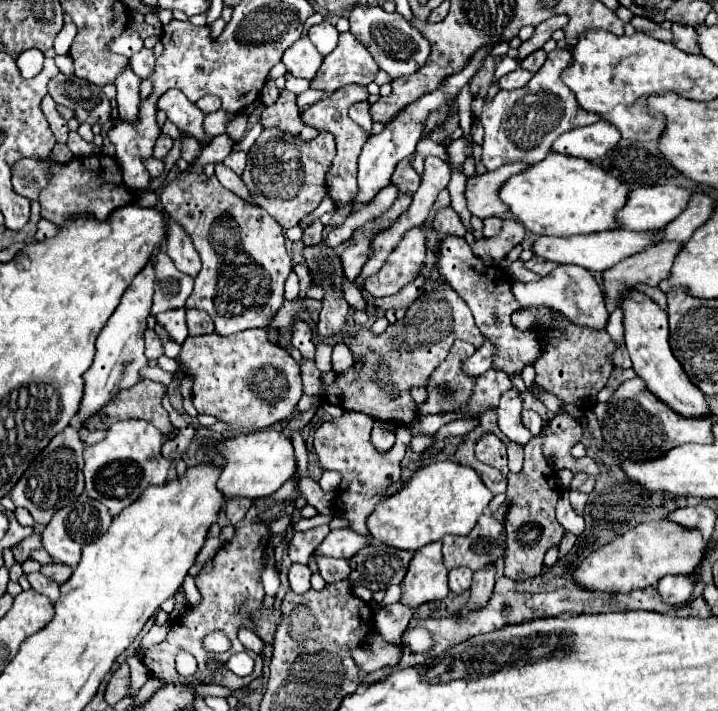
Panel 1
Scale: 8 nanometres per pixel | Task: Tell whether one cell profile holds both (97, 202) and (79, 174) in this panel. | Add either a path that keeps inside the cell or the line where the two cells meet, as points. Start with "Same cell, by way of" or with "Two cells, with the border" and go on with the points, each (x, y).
Same cell, by way of (81, 188)

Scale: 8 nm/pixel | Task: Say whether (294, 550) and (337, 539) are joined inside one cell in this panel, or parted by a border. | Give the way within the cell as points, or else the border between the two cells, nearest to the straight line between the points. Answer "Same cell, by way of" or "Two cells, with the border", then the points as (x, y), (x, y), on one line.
Two cells, with the border (308, 564), (309, 557), (313, 554), (313, 551), (315, 551), (315, 549), (317, 549), (317, 547), (323, 542), (323, 539), (330, 533), (330, 530)

